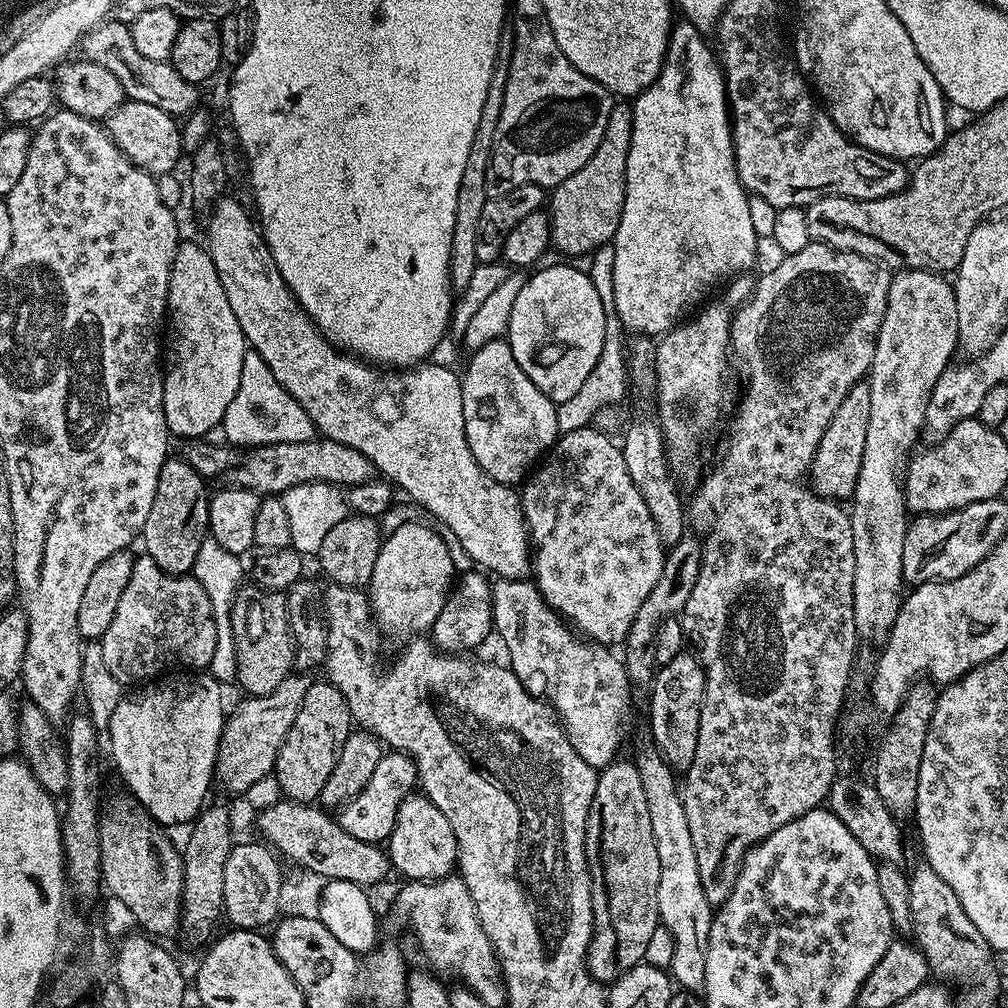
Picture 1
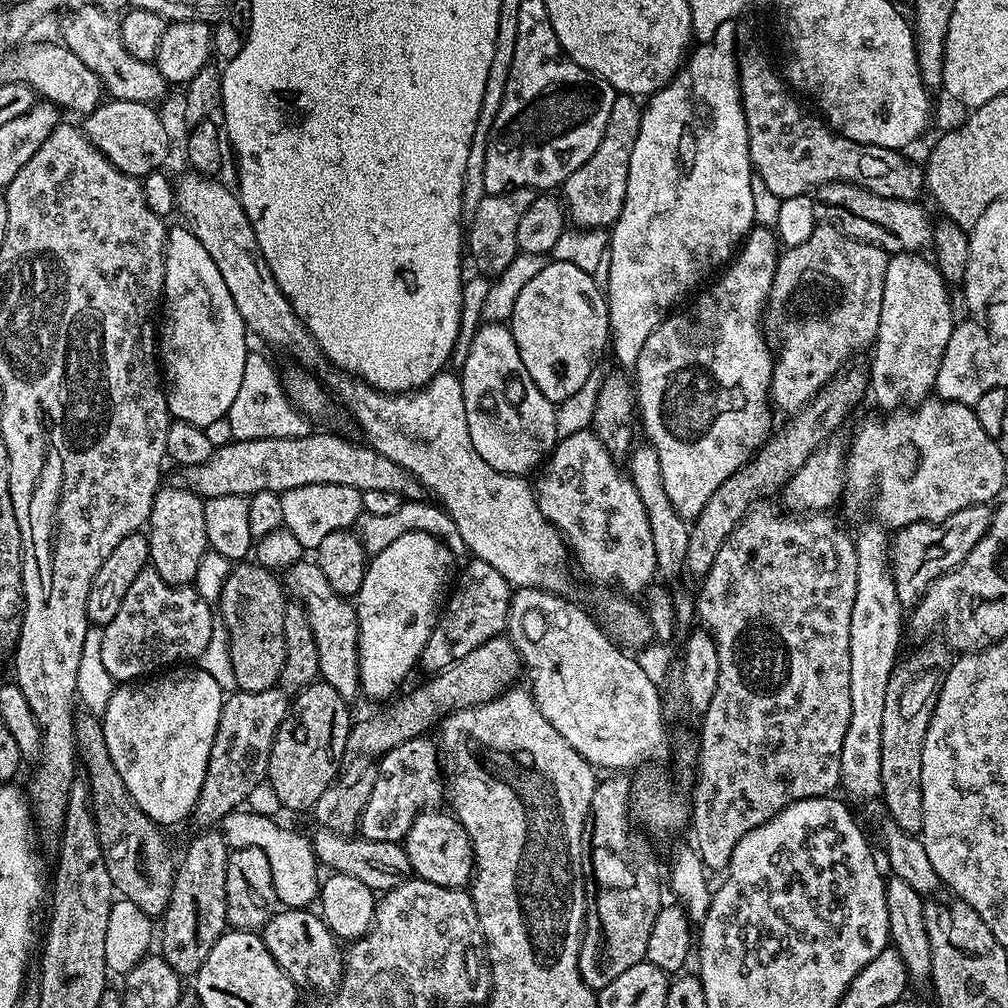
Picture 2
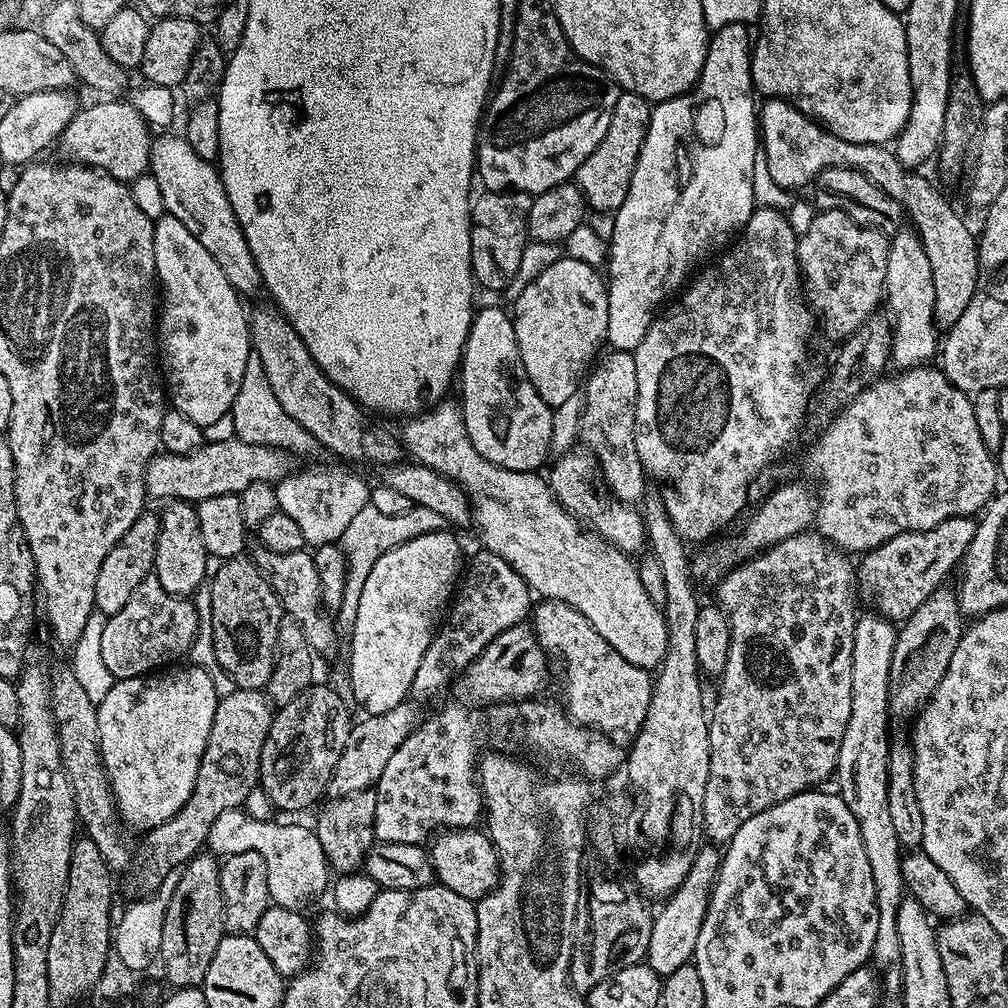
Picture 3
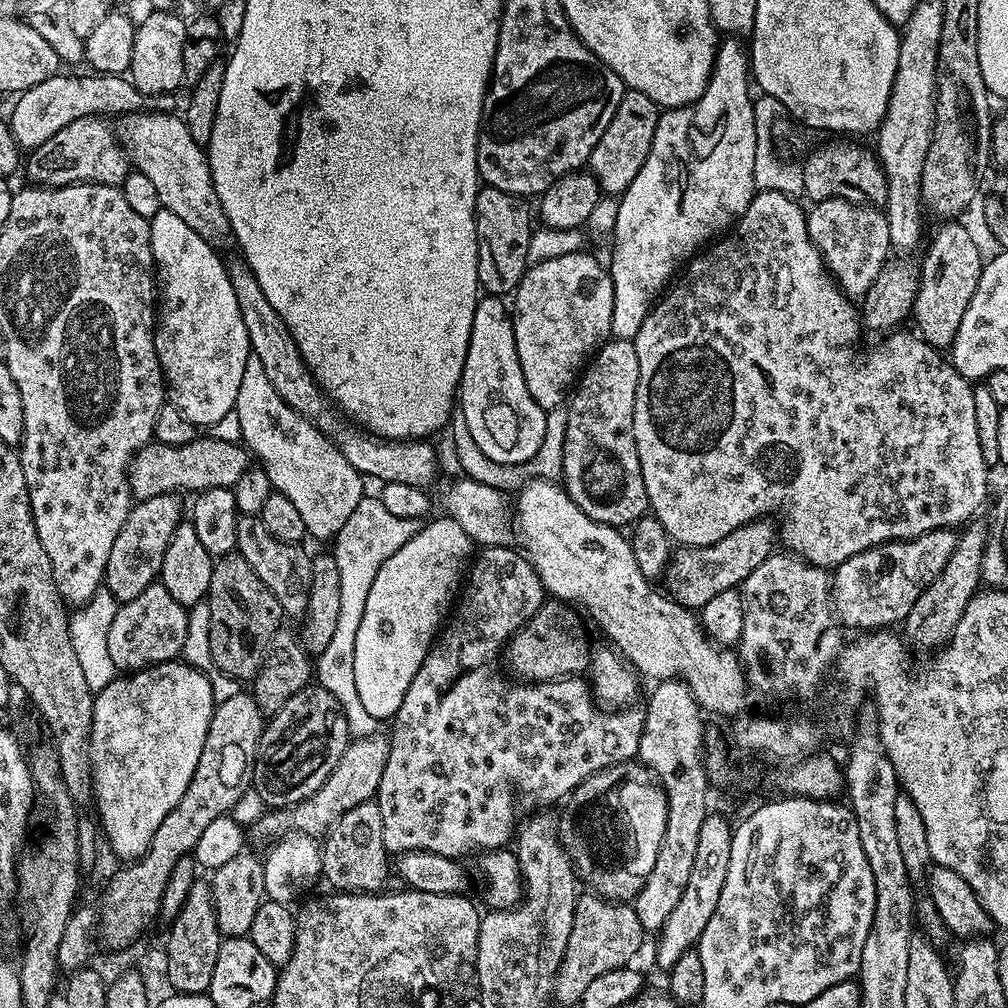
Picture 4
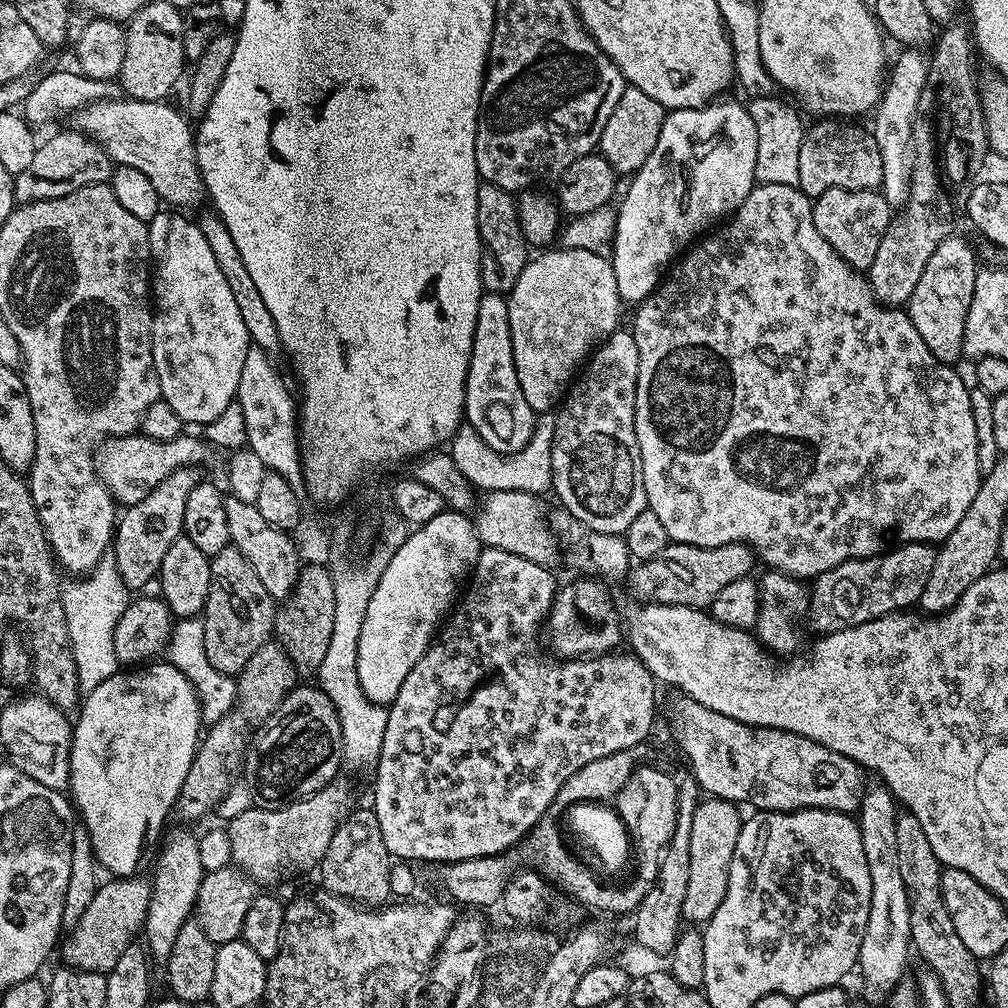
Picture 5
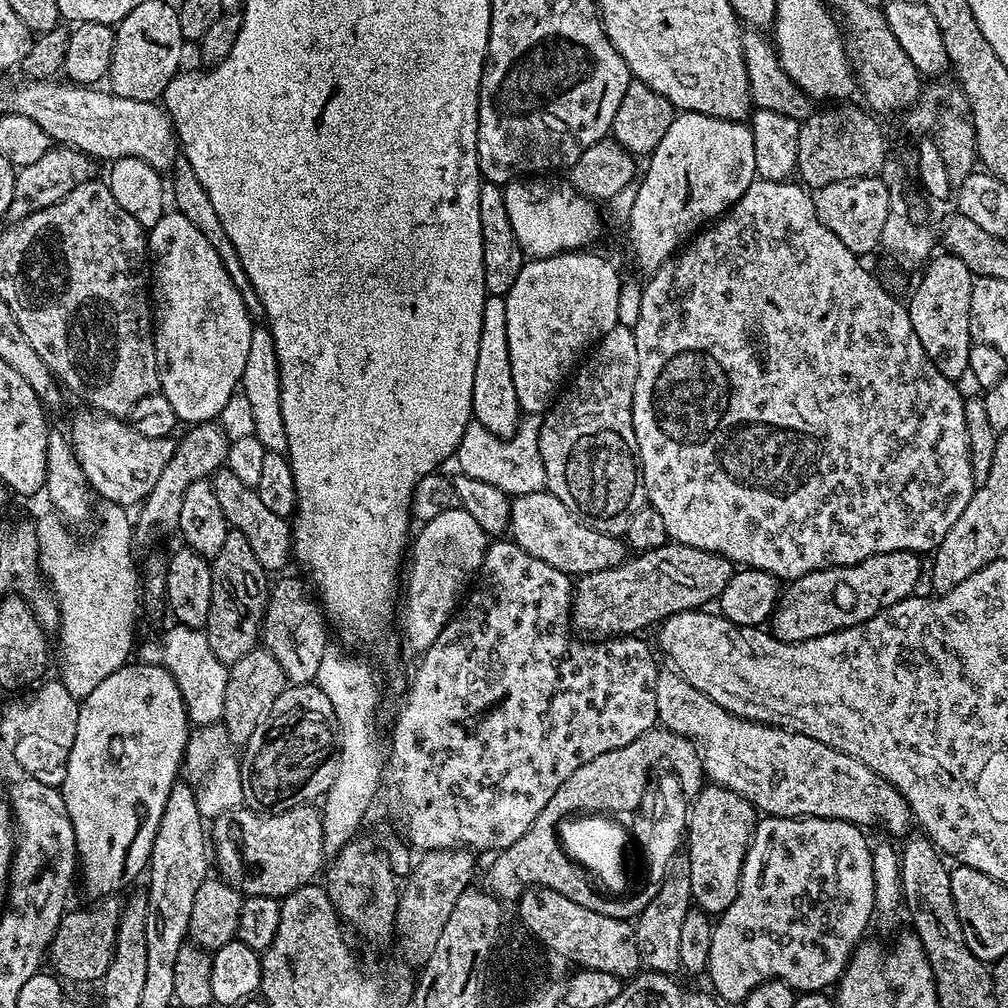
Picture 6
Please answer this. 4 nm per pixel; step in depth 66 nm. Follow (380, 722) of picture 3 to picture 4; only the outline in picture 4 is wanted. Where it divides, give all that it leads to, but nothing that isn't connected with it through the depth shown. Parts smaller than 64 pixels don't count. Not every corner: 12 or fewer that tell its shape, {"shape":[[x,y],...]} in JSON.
{"shape":[[389,737],[353,739],[317,792],[250,832],[323,837],[379,793]]}

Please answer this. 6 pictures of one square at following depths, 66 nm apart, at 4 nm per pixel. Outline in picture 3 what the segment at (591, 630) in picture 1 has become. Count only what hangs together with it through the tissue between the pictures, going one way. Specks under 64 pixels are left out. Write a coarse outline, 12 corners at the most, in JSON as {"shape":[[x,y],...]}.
{"shape":[[587,450],[546,476],[556,501],[621,552],[646,548],[643,515],[610,498]]}

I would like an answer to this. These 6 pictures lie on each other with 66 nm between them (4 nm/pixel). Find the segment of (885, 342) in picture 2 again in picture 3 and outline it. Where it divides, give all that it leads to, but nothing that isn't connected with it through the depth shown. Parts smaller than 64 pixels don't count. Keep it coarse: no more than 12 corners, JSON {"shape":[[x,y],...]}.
{"shape":[[904,226],[886,262],[890,360],[938,352],[930,258]]}

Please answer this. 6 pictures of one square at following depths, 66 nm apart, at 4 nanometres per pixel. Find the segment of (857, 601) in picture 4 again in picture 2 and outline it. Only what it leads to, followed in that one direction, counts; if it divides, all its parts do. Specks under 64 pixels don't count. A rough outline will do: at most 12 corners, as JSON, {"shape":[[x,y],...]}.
{"shape":[[986,504],[890,540],[894,590],[911,610],[992,521]]}

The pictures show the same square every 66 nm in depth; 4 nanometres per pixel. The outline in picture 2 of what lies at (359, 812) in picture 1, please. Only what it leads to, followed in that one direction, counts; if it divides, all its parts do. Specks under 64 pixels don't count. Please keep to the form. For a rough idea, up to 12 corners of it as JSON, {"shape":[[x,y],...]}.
{"shape":[[408,740],[379,757],[359,835],[403,841],[445,799],[438,748]]}

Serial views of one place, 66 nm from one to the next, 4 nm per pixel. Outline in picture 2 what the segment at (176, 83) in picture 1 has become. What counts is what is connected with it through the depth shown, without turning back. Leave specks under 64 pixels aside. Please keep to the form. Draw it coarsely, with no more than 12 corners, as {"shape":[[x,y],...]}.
{"shape":[[74,8],[59,39],[114,100],[169,91],[153,61],[126,50],[120,20]]}

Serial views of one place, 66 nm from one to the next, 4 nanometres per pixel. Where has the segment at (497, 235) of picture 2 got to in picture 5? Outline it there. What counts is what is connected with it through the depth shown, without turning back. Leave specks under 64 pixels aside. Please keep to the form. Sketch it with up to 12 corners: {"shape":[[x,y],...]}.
{"shape":[[478,190],[480,281],[511,292],[530,259],[513,193]]}

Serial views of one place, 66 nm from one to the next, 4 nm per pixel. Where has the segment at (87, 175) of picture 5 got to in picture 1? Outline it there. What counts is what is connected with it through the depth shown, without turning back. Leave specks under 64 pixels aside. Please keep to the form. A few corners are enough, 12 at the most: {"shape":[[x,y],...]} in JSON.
{"shape":[[125,99],[108,136],[157,178],[182,157],[177,117]]}

